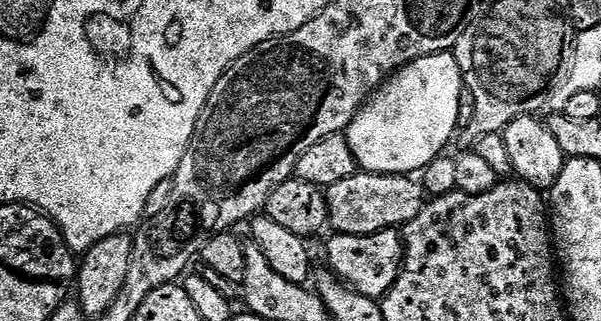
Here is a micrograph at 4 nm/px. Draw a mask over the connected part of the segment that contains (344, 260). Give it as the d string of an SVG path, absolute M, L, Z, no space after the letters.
M399 229L377 231L373 235L345 235L335 233L327 245L326 268L340 281L351 286L363 297L381 299L391 288L403 268L405 250Z

